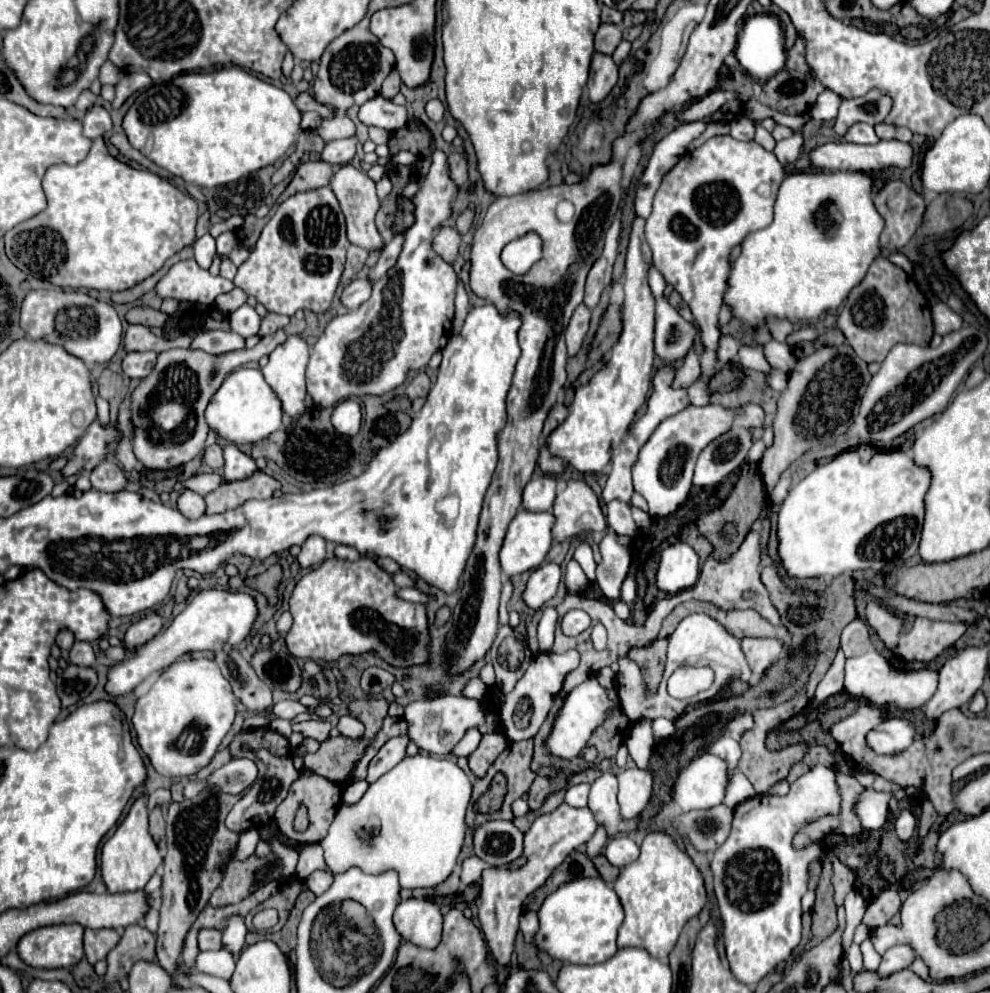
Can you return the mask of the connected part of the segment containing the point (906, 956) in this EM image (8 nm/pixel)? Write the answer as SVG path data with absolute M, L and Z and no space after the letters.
M906 943L894 945L894 947L890 947L890 949L882 955L882 963L880 963L878 973L890 975L890 973L896 973L896 971L900 971L900 969L906 969L906 967L910 967L910 965L914 963L916 957L918 957L918 955L916 955L916 951L914 951L910 945L906 945Z

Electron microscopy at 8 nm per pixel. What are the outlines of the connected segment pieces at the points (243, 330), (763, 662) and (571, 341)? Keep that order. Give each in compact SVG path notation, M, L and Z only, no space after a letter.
M250 305L238 307L234 313L230 313L228 321L230 321L230 329L242 337L256 335L260 329L260 317Z
M742 639L742 653L748 659L754 679L762 677L780 657L782 641L778 639Z
M582 303L578 305L578 309L574 311L572 319L570 319L570 325L566 329L566 345L568 345L568 355L576 355L584 337L586 337L586 331L588 331L588 323L590 323L590 309Z

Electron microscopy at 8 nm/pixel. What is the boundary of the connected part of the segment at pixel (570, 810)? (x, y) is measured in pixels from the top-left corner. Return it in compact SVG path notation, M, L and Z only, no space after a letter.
M562 803L556 811L548 815L540 815L530 831L524 835L524 857L526 863L518 869L506 869L504 865L500 867L490 867L482 871L480 879L480 905L478 905L478 921L484 931L486 943L494 959L502 965L510 963L512 951L514 951L514 939L518 933L518 917L522 911L524 899L534 893L544 881L550 877L550 873L568 857L570 851L586 843L596 831L596 819L588 807L576 809L566 803Z

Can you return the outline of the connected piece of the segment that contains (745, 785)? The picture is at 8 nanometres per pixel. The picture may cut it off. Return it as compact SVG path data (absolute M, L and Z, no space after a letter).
M732 771L730 773L730 785L726 789L726 799L724 805L734 809L736 805L740 805L742 801L746 801L748 797L754 797L754 787L750 785L750 781L746 781L746 777L740 771Z

